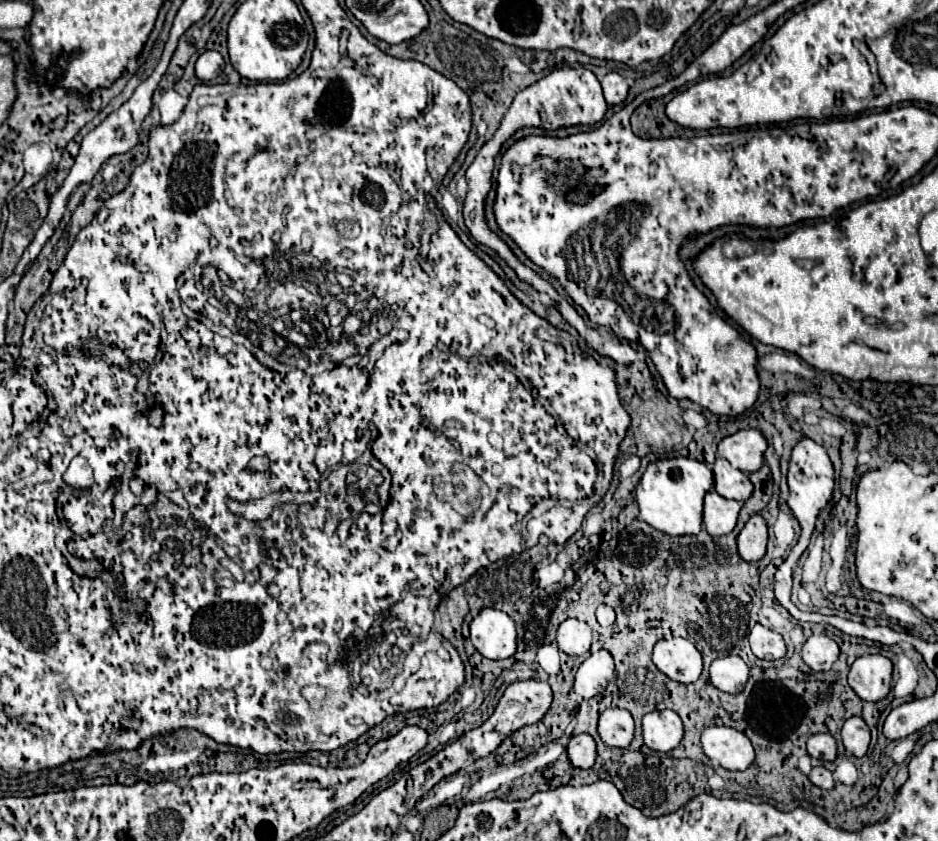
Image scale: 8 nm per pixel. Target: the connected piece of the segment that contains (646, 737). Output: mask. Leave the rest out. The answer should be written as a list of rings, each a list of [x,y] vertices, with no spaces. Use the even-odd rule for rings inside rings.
[[[653,711],[643,717],[643,741],[649,749],[667,753],[683,739],[683,723],[675,711]]]

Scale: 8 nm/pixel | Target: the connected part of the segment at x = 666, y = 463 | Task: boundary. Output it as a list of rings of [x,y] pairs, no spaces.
[[[675,457],[653,461],[643,473],[643,479],[637,485],[637,503],[641,517],[655,529],[679,537],[679,535],[697,535],[701,531],[701,505],[705,493],[713,491],[713,471],[695,459]]]

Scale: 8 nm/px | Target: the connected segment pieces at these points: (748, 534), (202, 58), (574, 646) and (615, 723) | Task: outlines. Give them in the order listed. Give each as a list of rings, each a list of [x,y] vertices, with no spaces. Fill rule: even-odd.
[[[753,515],[745,527],[741,529],[739,537],[739,555],[745,561],[759,561],[767,553],[767,543],[769,543],[769,531],[767,531],[767,521],[761,515]]]
[[[203,51],[197,59],[197,65],[195,65],[195,75],[201,79],[201,81],[211,81],[215,77],[219,77],[225,69],[225,61],[221,57],[221,53],[217,51]]]
[[[567,619],[557,629],[557,643],[567,655],[585,655],[593,643],[591,627],[577,619]]]
[[[607,709],[599,717],[599,737],[609,747],[627,749],[633,741],[633,717],[625,709]]]

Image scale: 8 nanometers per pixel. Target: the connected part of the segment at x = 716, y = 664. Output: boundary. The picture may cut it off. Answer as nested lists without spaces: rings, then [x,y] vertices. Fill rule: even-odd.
[[[727,655],[719,657],[711,663],[711,683],[725,693],[739,693],[743,691],[749,675],[749,667],[739,655]]]

